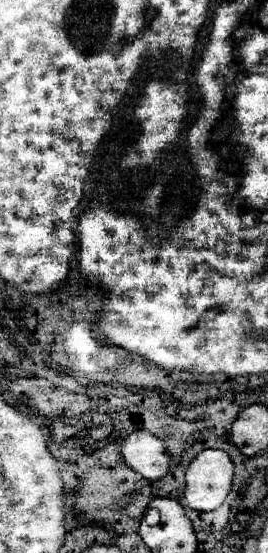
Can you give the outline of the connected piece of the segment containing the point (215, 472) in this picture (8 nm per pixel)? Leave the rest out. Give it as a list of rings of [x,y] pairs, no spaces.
[[[207,448],[199,452],[185,474],[187,488],[183,496],[187,506],[199,512],[219,508],[231,490],[233,470],[233,460],[225,450]]]

